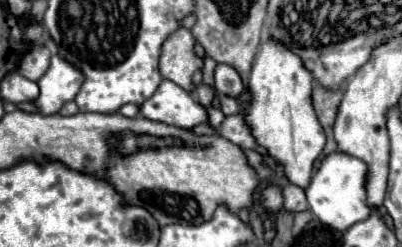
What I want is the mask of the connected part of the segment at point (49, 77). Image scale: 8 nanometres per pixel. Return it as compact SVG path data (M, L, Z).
M53 55L51 67L37 81L37 85L41 89L41 95L35 101L39 113L53 115L63 107L63 103L75 99L83 85L83 73L79 67L71 67L71 63L67 63L61 55Z

